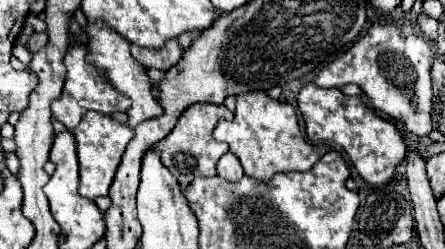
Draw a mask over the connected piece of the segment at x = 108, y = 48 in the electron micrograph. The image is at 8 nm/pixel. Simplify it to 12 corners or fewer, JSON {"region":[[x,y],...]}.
{"region":[[88,24],[90,60],[132,98],[128,126],[162,114],[130,42]]}

